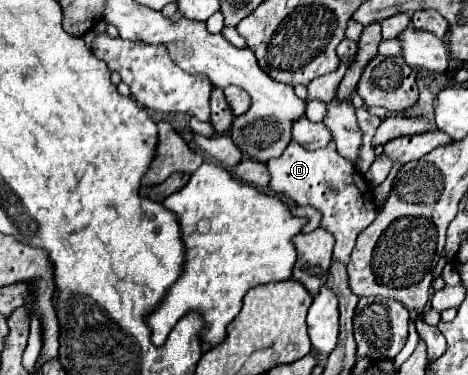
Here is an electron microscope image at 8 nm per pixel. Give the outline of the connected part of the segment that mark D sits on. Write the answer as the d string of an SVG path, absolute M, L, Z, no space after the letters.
M290 142L282 156L272 158L266 162L270 172L270 190L276 194L286 194L296 204L310 204L316 210L322 212L322 228L328 230L336 238L334 246L334 260L342 262L344 266L350 262L350 248L354 248L356 236L368 228L376 216L378 208L372 196L372 188L368 184L366 192L366 180L350 162L346 162L334 142L326 148L318 150L306 150L298 142Z

